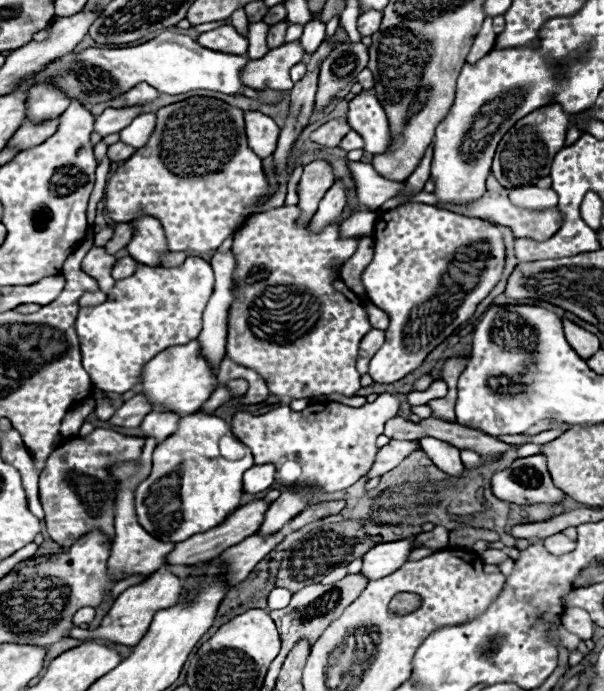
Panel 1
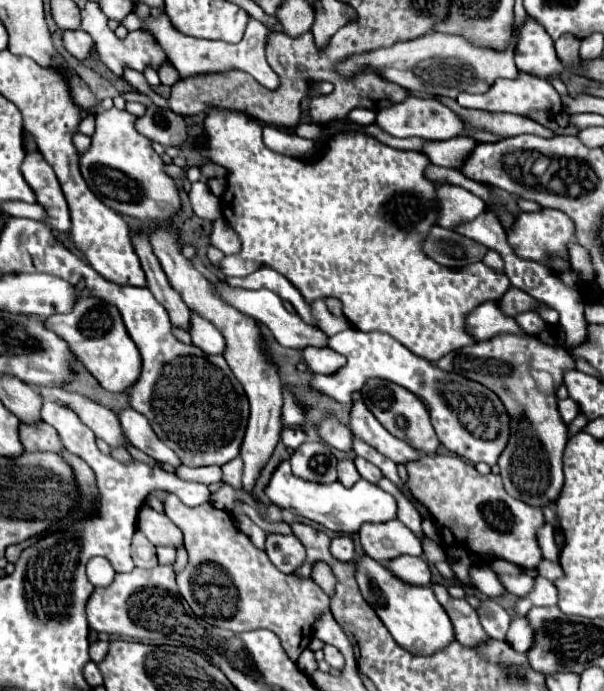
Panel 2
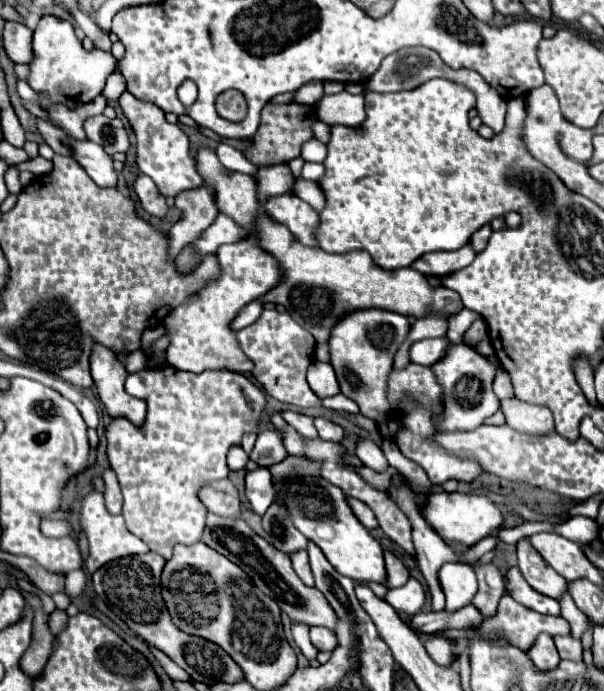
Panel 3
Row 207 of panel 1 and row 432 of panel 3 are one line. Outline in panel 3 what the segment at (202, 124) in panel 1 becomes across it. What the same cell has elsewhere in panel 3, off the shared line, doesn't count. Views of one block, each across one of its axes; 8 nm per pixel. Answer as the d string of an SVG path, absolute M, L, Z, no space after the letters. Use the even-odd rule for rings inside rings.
M170 364L166 366L160 366L160 368L144 368L140 372L134 372L128 376L126 380L126 392L132 394L134 398L140 398L148 404L148 414L146 414L146 420L142 426L136 426L132 424L130 420L126 418L114 418L108 428L106 428L106 440L108 440L108 462L112 466L112 470L116 472L118 476L118 482L120 482L120 488L122 488L122 494L124 494L124 510L122 510L122 516L126 520L126 526L132 534L136 534L138 538L142 538L152 552L164 556L164 558L170 558L172 556L172 548L176 544L196 544L200 542L202 534L204 534L204 528L206 528L206 516L208 516L208 508L202 504L202 500L198 498L198 492L210 484L210 482L216 482L216 480L222 480L230 474L228 466L226 466L226 454L232 446L238 446L242 436L246 432L256 432L258 426L260 426L260 420L262 420L262 414L264 414L264 408L266 408L266 394L254 386L244 374L238 374L238 372L226 372L226 370L204 370L200 374L194 374L194 372L184 372L184 370L176 370L176 368L170 368Z

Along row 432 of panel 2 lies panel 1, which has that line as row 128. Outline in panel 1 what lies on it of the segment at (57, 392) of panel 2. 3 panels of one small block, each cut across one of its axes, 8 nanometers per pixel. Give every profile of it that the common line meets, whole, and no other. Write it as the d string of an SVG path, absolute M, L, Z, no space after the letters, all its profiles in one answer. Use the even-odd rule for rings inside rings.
M142 104L138 106L128 106L128 108L106 108L94 122L94 132L102 134L102 136L108 136L108 134L114 134L114 132L120 132L122 128L126 128L136 116L142 114Z

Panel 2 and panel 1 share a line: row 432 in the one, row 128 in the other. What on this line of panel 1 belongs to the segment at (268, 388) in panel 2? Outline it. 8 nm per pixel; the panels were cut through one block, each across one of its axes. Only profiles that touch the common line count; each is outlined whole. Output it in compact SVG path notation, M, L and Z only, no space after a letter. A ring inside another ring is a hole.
M245 112L244 121L250 148L260 158L268 158L276 150L280 128L270 116L264 116L262 112Z

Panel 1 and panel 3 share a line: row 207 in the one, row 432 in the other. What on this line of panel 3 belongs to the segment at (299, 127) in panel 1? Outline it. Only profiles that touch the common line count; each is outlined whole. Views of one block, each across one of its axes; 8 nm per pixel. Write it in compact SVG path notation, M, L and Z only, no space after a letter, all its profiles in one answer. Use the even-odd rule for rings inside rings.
M262 430L258 434L258 440L254 444L254 450L250 454L250 460L258 462L260 466L270 466L286 458L284 438L278 430Z

